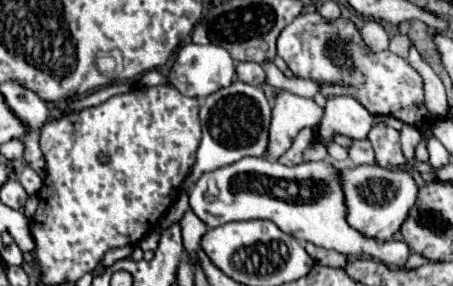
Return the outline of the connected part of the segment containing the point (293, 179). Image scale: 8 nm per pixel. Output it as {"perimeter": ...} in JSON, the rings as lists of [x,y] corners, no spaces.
{"perimeter":[[[244,157],[232,165],[204,173],[190,191],[192,211],[208,225],[218,227],[230,221],[268,219],[276,227],[300,241],[310,241],[324,249],[336,249],[342,255],[372,255],[386,265],[404,267],[410,249],[404,241],[372,241],[360,237],[356,229],[346,223],[344,197],[336,181],[336,167],[324,161],[302,163],[286,167],[278,161],[264,161],[260,157]]]}

